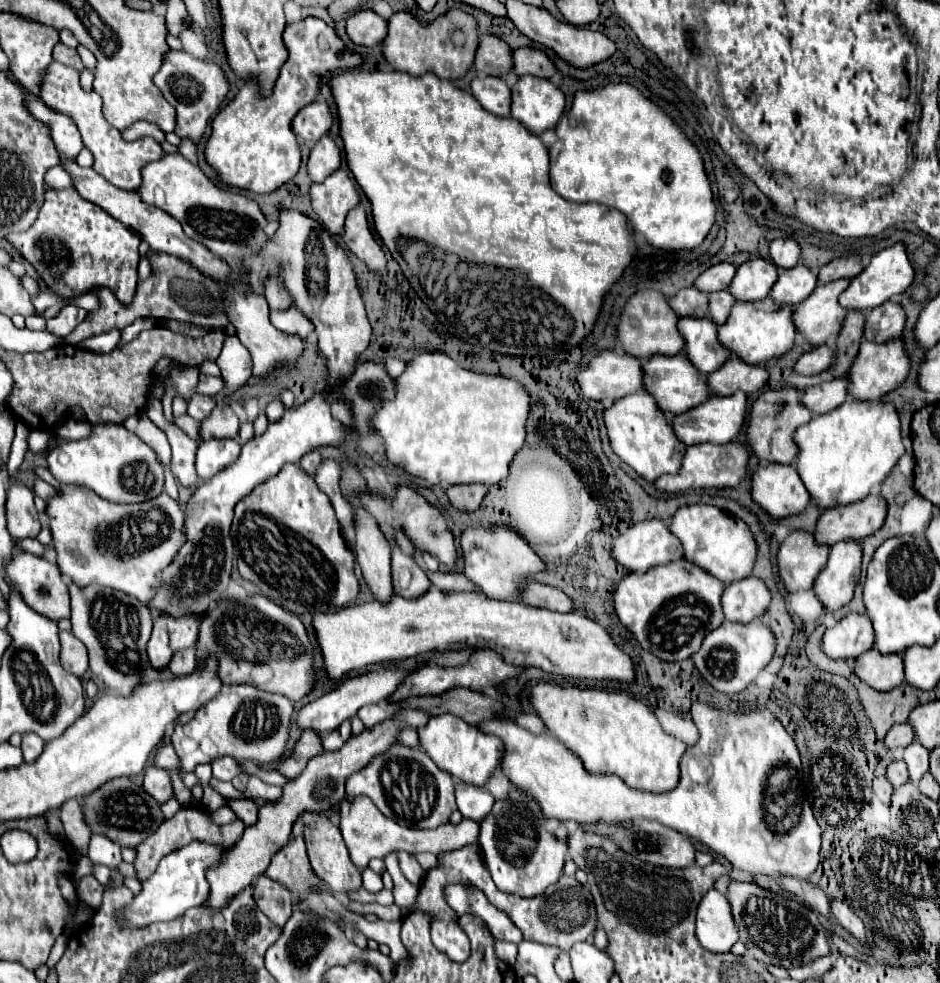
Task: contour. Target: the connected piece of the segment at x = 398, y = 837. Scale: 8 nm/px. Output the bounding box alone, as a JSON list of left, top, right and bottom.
[340,795,478,871]

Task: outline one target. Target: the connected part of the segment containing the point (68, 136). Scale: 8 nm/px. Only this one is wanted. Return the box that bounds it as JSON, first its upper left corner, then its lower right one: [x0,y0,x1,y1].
[26,95,84,163]

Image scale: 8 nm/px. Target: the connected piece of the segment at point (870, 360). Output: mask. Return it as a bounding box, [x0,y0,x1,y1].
[848,339,910,401]

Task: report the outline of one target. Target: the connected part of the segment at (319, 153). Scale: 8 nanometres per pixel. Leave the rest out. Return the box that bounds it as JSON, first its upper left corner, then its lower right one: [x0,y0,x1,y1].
[308,135,342,183]

